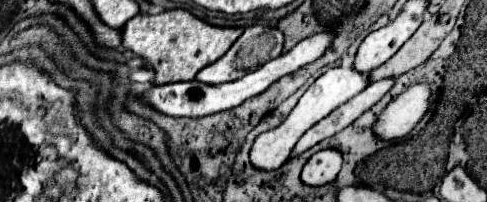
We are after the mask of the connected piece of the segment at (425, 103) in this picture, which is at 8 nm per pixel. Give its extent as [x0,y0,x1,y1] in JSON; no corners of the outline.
[375,84,431,138]

